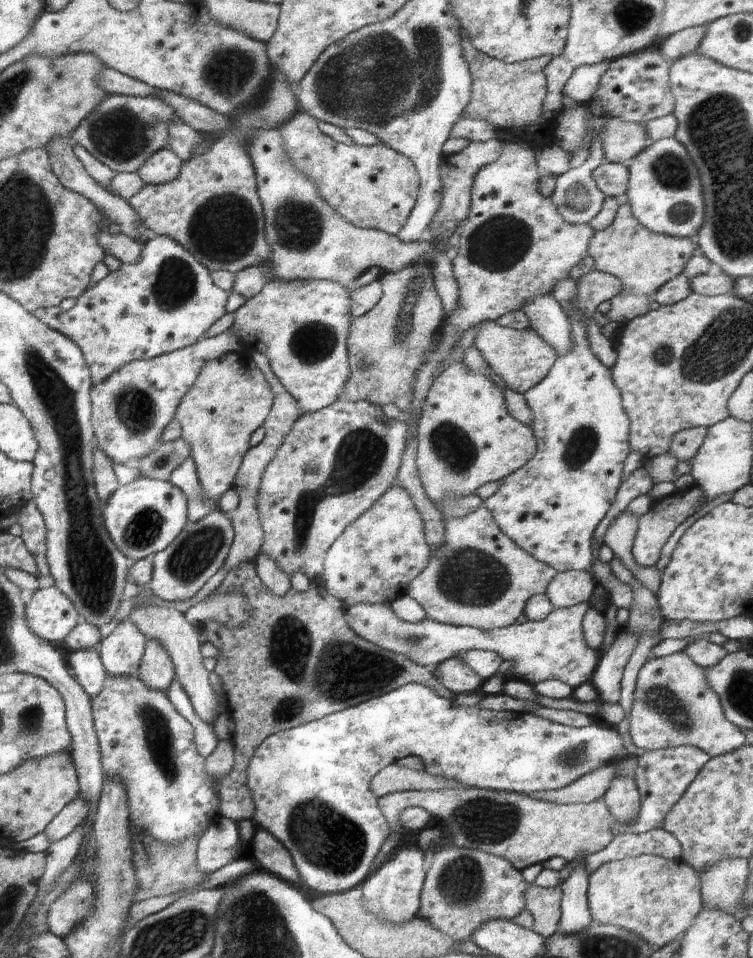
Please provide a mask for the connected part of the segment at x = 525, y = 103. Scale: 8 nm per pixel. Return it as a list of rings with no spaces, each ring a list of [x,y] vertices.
[[[462,29],[460,30],[460,36],[463,57],[464,60],[467,60],[472,77],[472,96],[470,97],[467,107],[462,111],[461,117],[474,120],[482,119],[501,130],[529,132],[525,137],[519,137],[519,140],[529,140],[532,136],[541,138],[541,133],[548,123],[548,121],[543,118],[543,100],[547,95],[547,78],[544,76],[543,70],[552,58],[543,56],[515,63],[505,63],[504,61],[486,56],[483,52],[476,50]]]

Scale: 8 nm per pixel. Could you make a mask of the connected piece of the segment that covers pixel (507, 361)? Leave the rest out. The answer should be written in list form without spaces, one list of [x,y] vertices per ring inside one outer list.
[[[484,321],[479,326],[474,344],[494,374],[502,378],[508,388],[519,393],[525,393],[530,387],[536,386],[557,359],[554,348],[546,344],[532,328],[511,329],[494,321]]]

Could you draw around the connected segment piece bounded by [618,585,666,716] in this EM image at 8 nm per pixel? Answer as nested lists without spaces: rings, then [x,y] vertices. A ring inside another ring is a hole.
[[[643,585],[640,586],[640,592],[633,593],[635,604],[633,605],[633,610],[630,611],[628,621],[628,624],[635,628],[637,643],[632,656],[627,660],[626,666],[624,667],[621,676],[620,694],[618,700],[620,706],[623,708],[623,711],[626,712],[626,716],[628,716],[628,710],[630,710],[633,705],[633,692],[635,689],[637,674],[640,672],[641,666],[647,661],[650,650],[652,650],[652,648],[654,648],[654,646],[656,646],[659,642],[664,640],[661,636],[664,633],[664,625],[666,624],[666,621],[660,614],[658,596],[656,596],[649,588],[646,588]]]

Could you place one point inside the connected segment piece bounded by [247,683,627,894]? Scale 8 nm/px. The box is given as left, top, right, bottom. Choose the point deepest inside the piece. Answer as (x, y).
(318, 822)

